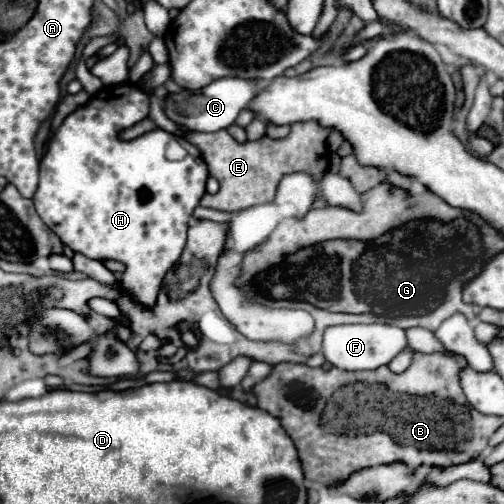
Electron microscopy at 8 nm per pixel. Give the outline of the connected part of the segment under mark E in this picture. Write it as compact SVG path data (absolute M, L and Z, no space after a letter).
M314 120L308 122L296 122L292 124L292 132L282 140L272 140L268 136L256 140L238 144L226 130L202 134L202 132L188 132L188 140L194 142L210 170L210 176L214 176L220 182L218 194L206 194L202 198L202 206L216 208L216 210L242 210L256 204L272 202L276 194L276 186L284 174L292 172L310 172L314 176L322 176L324 166L324 150L326 150L326 138L332 132L332 128L324 128Z

